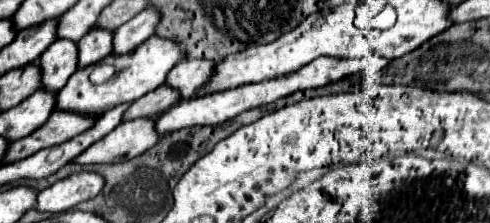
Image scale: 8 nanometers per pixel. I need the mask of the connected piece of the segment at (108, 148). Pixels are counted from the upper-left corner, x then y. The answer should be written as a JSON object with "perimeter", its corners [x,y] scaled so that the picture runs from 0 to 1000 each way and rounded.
{"perimeter":[[[278,529],[265,547],[241,556],[233,574],[233,592],[224,592],[220,610],[212,610],[184,664],[176,664],[151,726],[167,735],[167,744],[253,726],[253,717],[278,709],[290,682],[298,682],[302,664],[310,664],[318,646],[318,628],[327,628],[327,619],[314,592],[314,538]]]}

